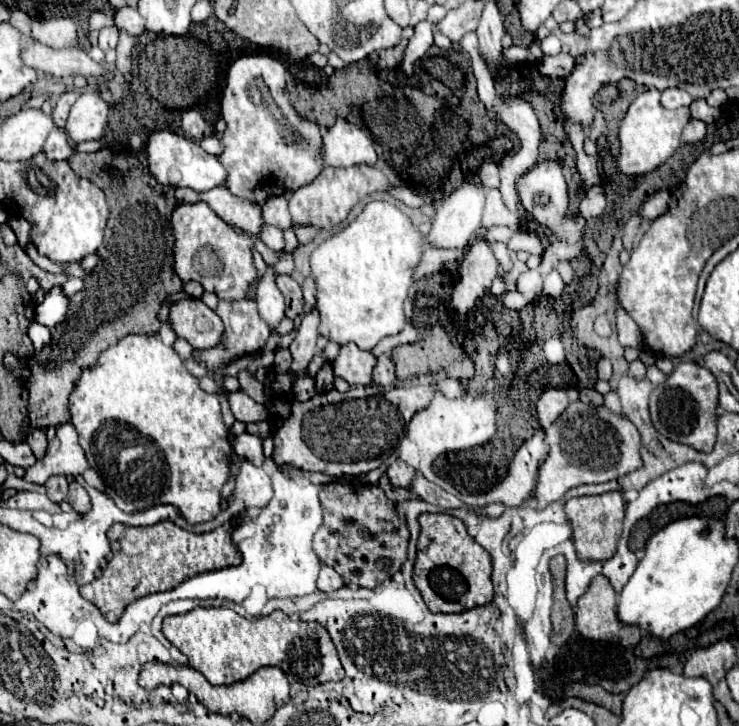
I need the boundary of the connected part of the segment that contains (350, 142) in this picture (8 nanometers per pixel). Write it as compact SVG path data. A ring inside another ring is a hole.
M338 119L324 135L320 151L324 165L328 167L350 167L350 165L376 165L378 155L374 141L360 127Z

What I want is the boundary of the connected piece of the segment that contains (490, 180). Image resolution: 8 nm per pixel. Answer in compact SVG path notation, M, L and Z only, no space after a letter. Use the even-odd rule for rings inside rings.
M488 162L480 166L480 178L486 187L499 187L500 176L499 168L496 163Z

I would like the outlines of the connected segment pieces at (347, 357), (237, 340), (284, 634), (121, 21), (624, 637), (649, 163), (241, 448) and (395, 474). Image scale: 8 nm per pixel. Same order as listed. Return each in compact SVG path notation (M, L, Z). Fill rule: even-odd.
M348 343L340 347L332 365L335 377L344 379L351 386L367 386L372 383L376 357L360 350L354 343Z
M240 299L240 301L220 301L218 303L218 309L216 309L216 315L222 319L224 323L224 337L222 337L222 343L214 349L208 349L208 351L198 351L196 353L196 361L208 369L222 369L226 363L230 363L232 359L240 357L240 355L250 355L250 353L256 353L260 351L264 345L266 345L266 339L270 337L270 327L268 323L264 323L264 319L260 317L258 309L256 309L256 303L250 301L250 299Z
M196 607L184 615L166 617L162 633L174 647L180 649L180 653L188 657L190 667L200 671L212 685L232 685L248 679L260 667L282 665L286 673L306 675L306 685L344 679L344 669L328 631L320 623L292 621L282 611L250 621L232 609Z
M122 7L120 11L116 11L116 27L126 31L132 37L138 37L144 33L144 21L140 13L130 7Z
M596 575L588 591L578 599L576 629L586 639L620 643L624 647L640 641L638 627L624 627L616 619L616 593L604 575Z
M648 89L640 93L630 105L620 125L620 157L618 157L620 171L624 175L644 175L660 167L680 147L680 135L682 129L688 125L688 121L690 121L688 107L670 111L660 105L656 89Z
M250 433L234 437L234 451L240 459L248 459L252 465L260 467L264 463L264 453L262 453L262 439L254 437Z
M396 459L390 467L388 467L388 477L390 477L390 483L394 487L404 487L404 489L410 489L412 487L412 481L414 481L414 475L416 471L406 465L402 459Z

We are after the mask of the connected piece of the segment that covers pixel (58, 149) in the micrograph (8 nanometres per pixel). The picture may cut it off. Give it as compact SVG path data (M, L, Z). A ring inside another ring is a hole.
M54 127L44 143L44 153L48 155L48 159L52 161L64 161L72 155L72 147L68 145L68 137L62 129Z

